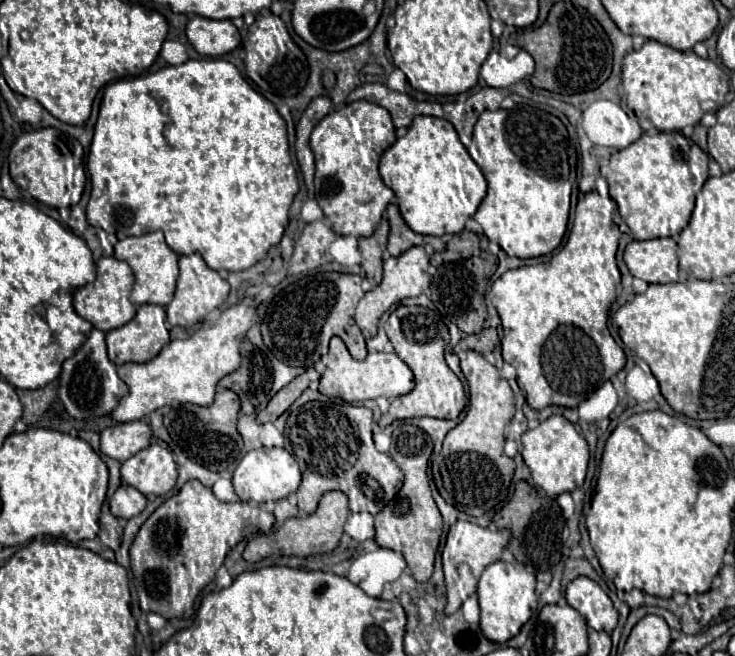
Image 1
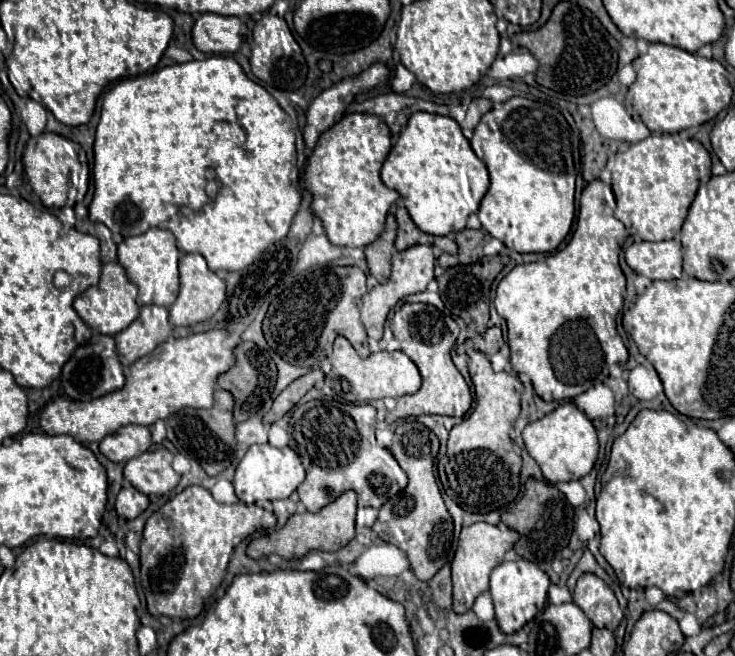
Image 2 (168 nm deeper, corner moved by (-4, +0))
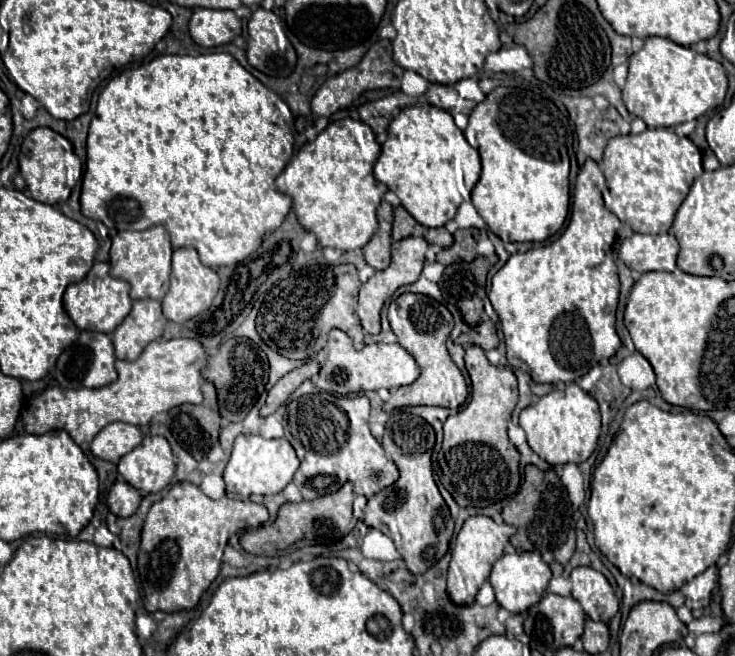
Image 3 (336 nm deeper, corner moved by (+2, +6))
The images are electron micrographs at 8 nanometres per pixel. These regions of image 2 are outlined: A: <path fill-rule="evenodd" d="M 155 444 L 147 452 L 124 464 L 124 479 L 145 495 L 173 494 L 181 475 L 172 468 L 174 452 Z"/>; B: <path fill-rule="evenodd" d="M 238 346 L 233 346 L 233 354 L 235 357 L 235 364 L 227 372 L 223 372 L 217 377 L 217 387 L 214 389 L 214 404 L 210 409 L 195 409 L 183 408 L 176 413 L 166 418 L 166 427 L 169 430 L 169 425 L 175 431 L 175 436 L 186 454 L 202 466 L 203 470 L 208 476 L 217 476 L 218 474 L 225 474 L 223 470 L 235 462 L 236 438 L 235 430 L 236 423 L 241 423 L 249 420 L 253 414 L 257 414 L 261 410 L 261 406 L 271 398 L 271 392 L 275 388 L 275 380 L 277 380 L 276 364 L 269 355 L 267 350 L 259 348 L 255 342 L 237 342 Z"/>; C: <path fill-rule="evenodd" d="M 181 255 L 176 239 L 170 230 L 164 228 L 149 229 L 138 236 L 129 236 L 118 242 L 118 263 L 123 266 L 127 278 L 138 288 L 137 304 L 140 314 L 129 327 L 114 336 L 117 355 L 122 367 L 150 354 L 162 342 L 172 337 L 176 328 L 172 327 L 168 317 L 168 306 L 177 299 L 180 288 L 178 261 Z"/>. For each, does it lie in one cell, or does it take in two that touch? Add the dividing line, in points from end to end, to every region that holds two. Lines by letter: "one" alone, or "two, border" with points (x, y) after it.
A: one
B: two, border (217, 386), (226, 389), (232, 395), (232, 418), (235, 423)
C: two, border (140, 307), (150, 303), (167, 307)

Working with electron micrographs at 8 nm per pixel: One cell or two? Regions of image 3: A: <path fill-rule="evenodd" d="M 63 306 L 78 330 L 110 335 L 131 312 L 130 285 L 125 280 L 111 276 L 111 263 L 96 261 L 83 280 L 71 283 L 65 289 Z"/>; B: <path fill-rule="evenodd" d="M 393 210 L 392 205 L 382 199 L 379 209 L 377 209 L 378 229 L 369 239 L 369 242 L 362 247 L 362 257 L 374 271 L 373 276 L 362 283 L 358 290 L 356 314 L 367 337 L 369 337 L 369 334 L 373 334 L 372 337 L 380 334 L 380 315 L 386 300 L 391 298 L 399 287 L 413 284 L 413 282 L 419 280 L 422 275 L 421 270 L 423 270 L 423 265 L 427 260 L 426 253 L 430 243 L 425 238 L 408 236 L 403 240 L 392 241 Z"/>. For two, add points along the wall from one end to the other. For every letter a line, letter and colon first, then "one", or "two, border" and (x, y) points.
A: one
B: two, border (392, 241), (389, 250), (390, 262), (384, 269), (374, 272)

